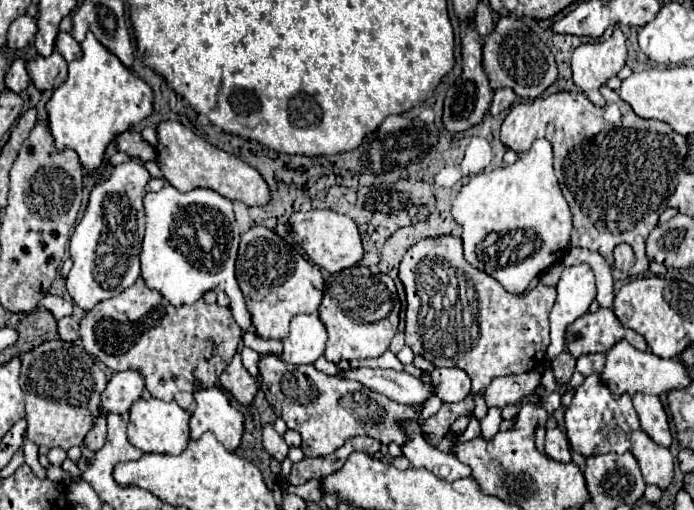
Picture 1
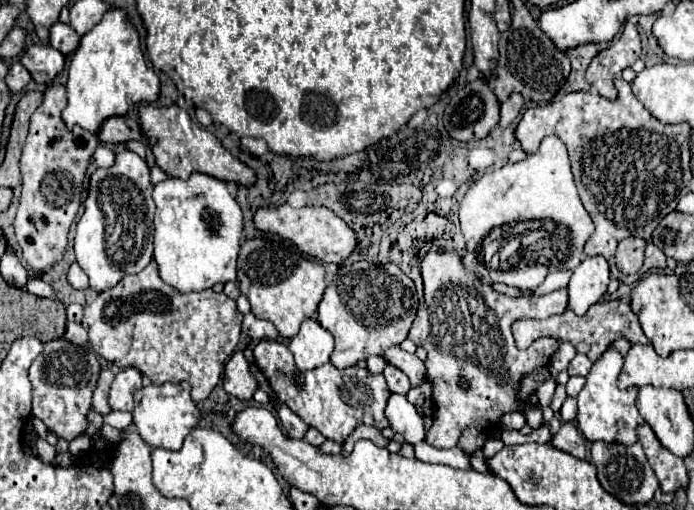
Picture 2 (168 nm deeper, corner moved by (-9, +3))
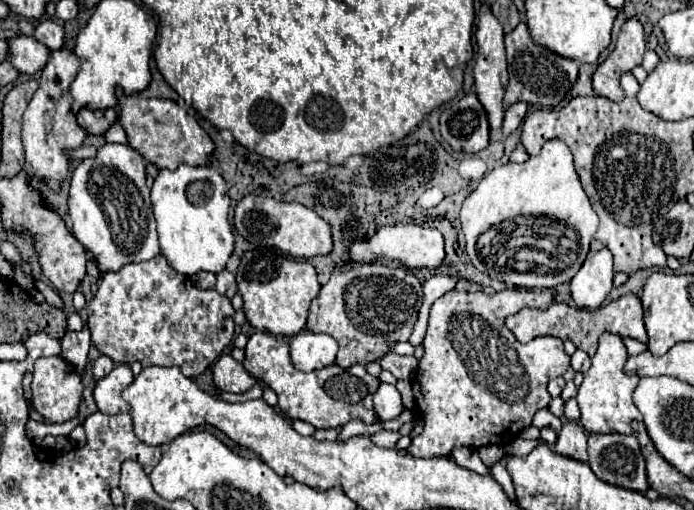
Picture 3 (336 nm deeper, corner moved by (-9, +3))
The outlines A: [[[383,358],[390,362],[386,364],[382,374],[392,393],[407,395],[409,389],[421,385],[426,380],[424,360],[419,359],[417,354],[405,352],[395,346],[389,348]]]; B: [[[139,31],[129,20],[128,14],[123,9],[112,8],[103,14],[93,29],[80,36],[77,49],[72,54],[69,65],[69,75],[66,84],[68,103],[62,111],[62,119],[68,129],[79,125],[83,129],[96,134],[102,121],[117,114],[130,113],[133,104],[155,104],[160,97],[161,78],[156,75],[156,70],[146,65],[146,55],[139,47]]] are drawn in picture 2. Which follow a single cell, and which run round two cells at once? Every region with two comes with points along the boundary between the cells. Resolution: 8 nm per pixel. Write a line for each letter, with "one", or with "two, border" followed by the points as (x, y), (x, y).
A: two, border (390, 364), (396, 366), (406, 376), (412, 386)
B: one

